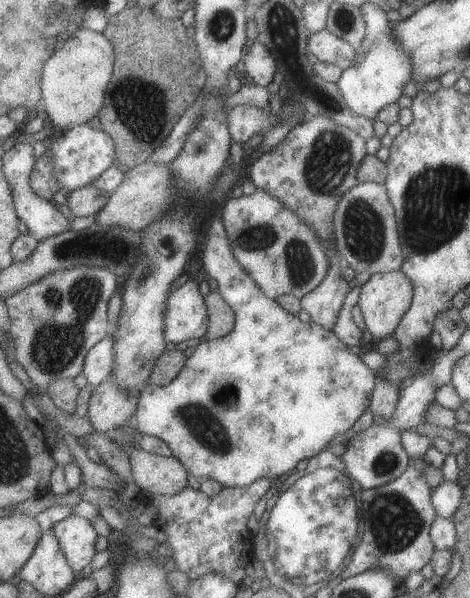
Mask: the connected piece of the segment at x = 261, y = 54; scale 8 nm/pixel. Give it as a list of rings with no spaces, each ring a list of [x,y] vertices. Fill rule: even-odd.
[[[259,41],[249,44],[249,50],[242,58],[241,69],[243,75],[258,86],[267,87],[277,71],[277,62],[273,54]]]

